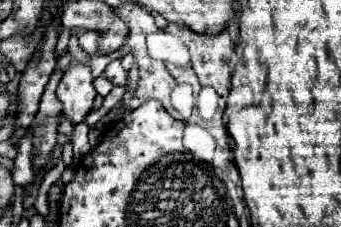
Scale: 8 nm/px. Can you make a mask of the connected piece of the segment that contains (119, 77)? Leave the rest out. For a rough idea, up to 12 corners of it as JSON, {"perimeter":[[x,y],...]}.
{"perimeter":[[113,60],[103,72],[113,86],[123,86],[127,74],[121,60]]}

